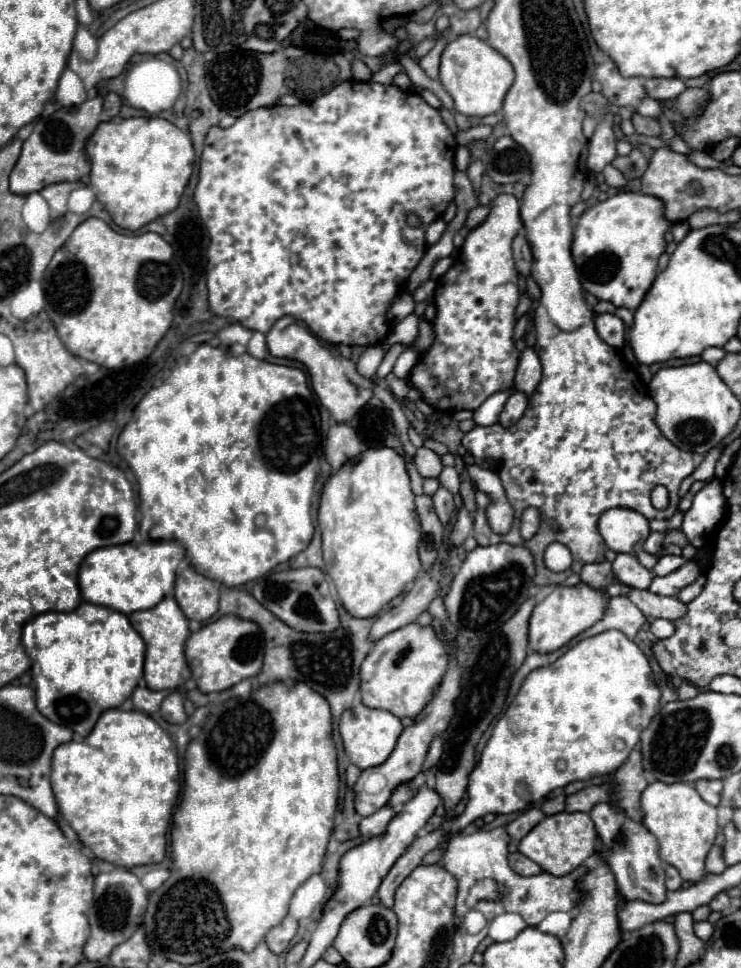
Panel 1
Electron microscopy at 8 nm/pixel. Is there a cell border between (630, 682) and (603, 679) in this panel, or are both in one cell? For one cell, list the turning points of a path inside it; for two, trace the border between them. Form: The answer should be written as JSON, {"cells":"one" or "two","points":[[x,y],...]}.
{"cells":"one","points":[[615,686]]}

